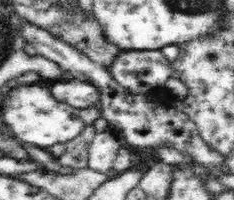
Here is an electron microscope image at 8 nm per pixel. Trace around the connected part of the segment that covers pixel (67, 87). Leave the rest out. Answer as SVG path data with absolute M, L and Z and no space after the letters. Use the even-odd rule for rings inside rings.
M74 77L66 81L55 80L51 89L58 100L64 100L77 109L98 106L103 96L101 86L96 86L89 80L80 80Z

